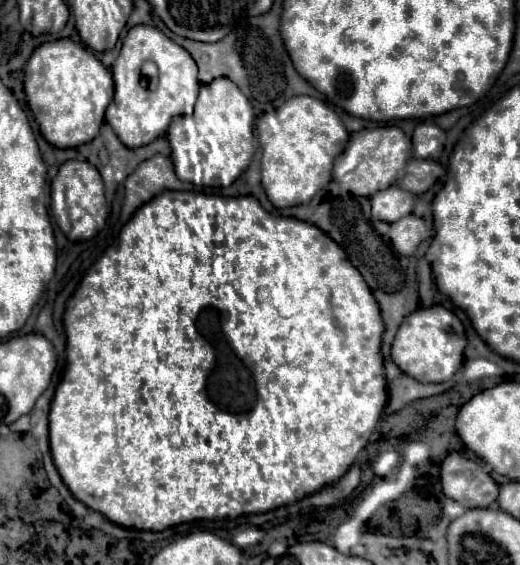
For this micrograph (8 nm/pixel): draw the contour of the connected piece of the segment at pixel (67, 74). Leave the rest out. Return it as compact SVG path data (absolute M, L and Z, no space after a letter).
M57 39L51 43L39 45L31 59L25 65L25 95L31 113L35 115L35 121L39 123L39 131L43 137L53 145L61 149L79 147L89 141L93 141L99 135L99 129L105 119L105 109L113 99L113 75L103 63L95 57L91 49L85 49L83 45L77 45L71 39Z

